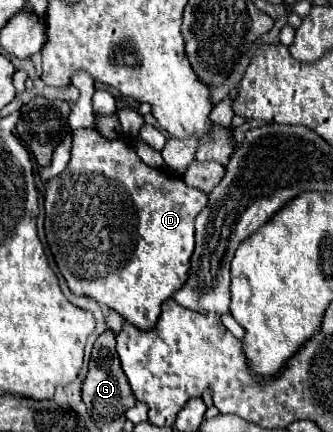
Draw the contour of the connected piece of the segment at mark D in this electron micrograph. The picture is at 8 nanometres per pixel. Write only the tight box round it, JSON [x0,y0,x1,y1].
[45,130,207,330]

